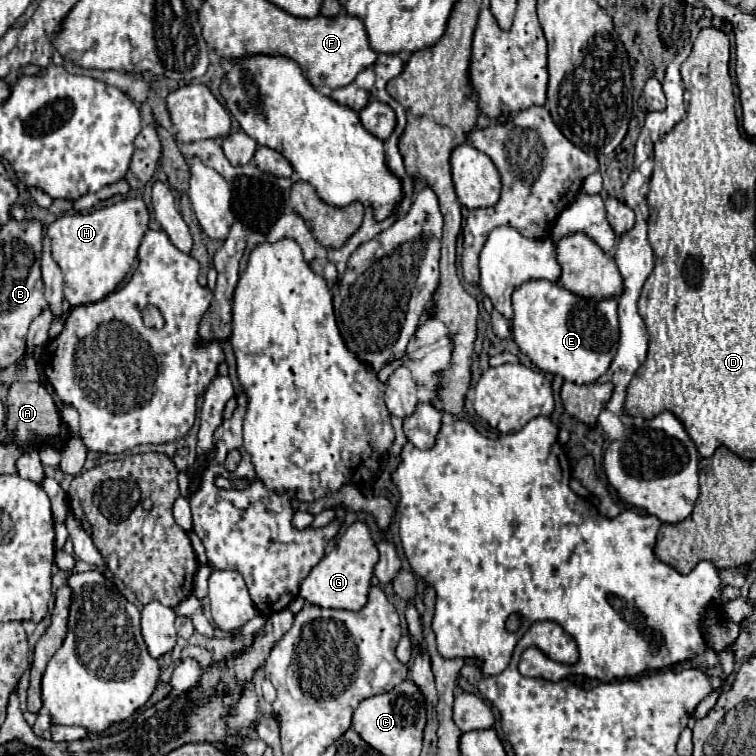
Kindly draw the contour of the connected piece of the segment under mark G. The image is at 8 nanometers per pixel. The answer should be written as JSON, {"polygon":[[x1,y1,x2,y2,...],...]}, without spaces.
{"polygon":[[355,521,347,527,347,531,339,537,339,547,327,553,317,567,313,567,311,575,301,583,299,595,319,607,333,607,333,609,349,609,359,611,367,603,367,593,371,587,373,567,379,561,377,545,371,537,371,529,365,521]]}

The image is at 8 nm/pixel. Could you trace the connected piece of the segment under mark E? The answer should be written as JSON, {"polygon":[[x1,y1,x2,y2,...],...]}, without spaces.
{"polygon":[[527,281,513,293,513,341,519,351,525,353,541,371,561,375,571,383,595,383,611,365,617,343,619,343,619,321,617,321,617,299,591,301,577,297,565,287,549,281]]}

